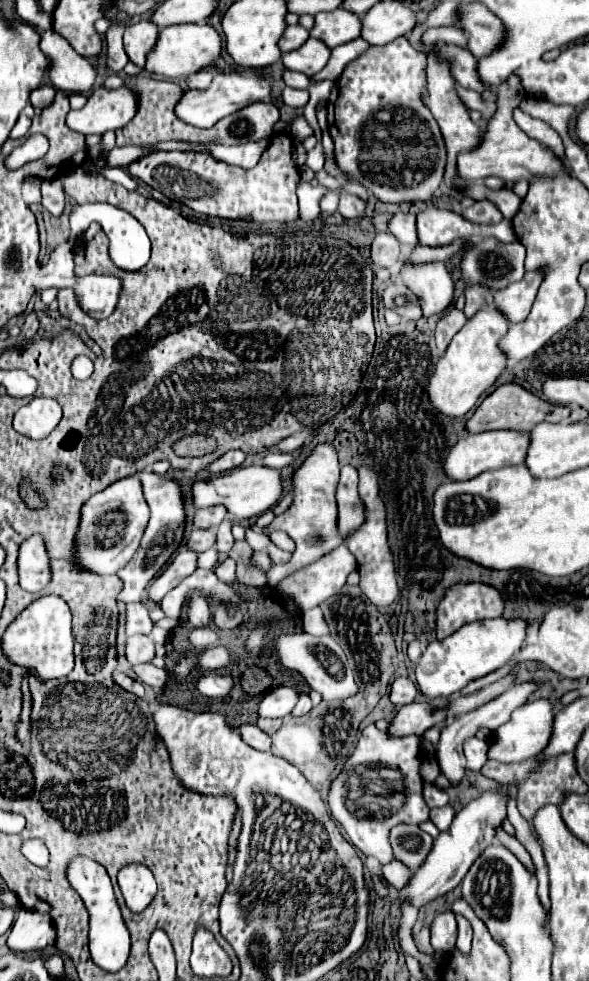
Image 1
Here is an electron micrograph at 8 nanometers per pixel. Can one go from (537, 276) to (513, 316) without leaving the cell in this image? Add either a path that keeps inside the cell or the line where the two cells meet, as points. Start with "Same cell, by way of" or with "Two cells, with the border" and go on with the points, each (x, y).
Same cell, by way of (525, 296)

